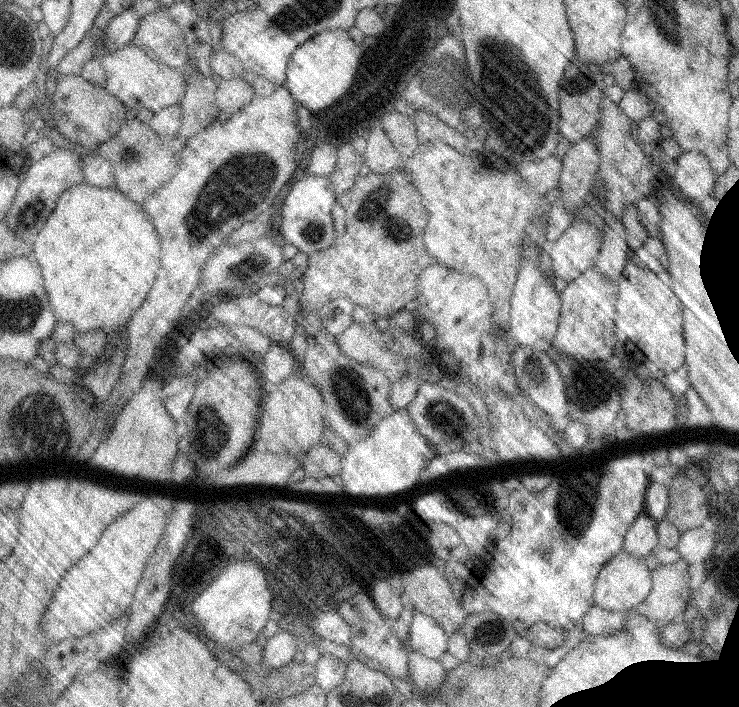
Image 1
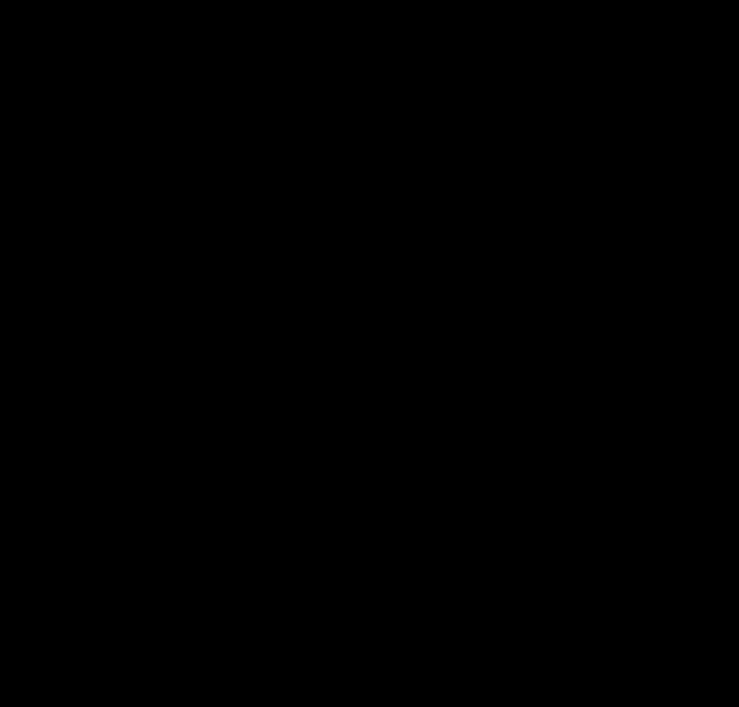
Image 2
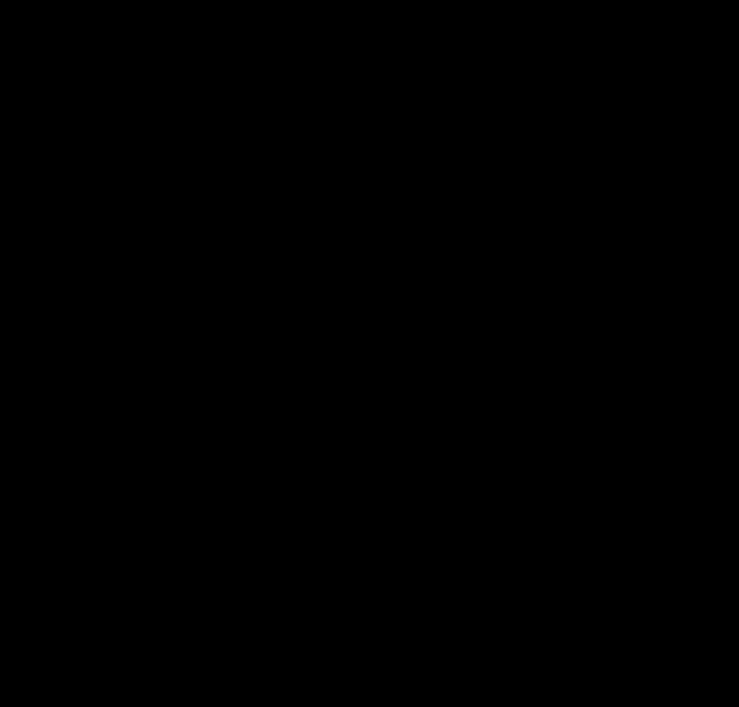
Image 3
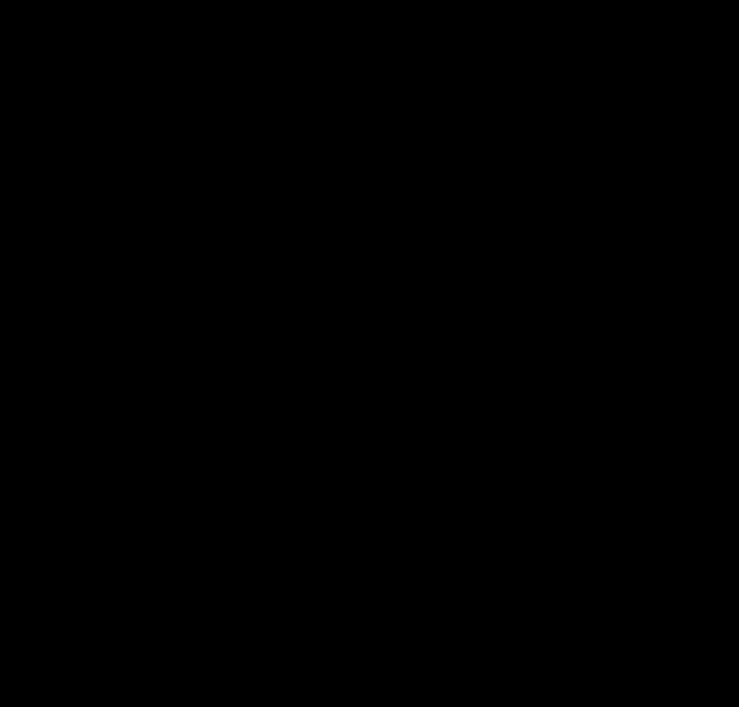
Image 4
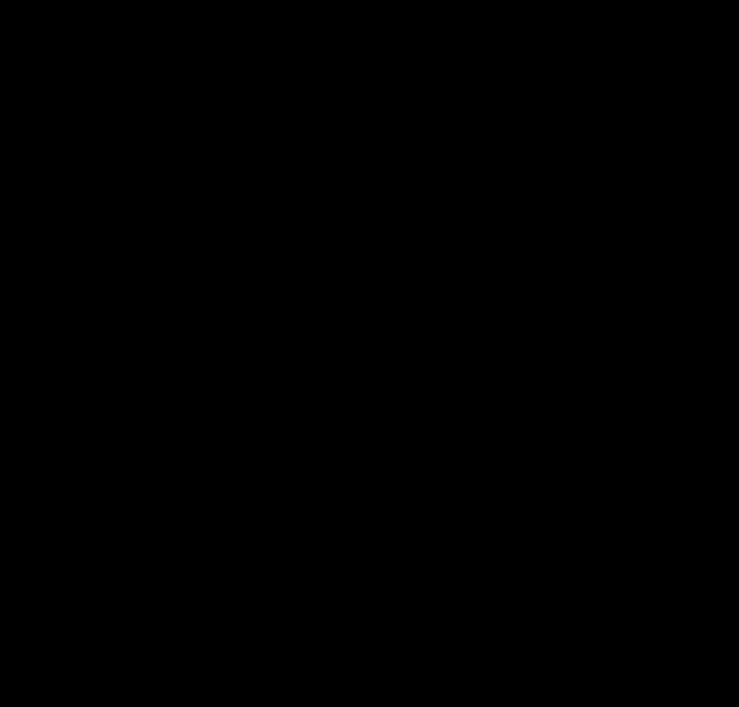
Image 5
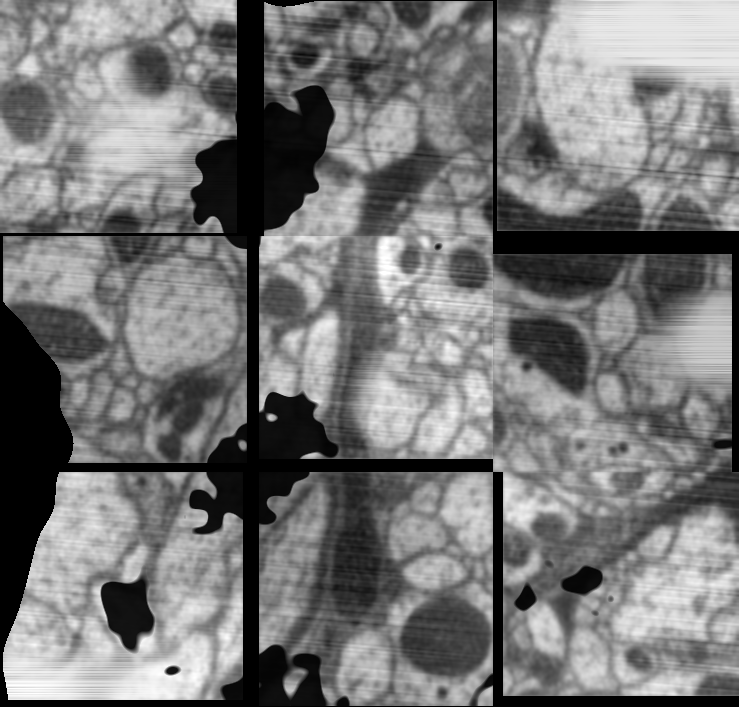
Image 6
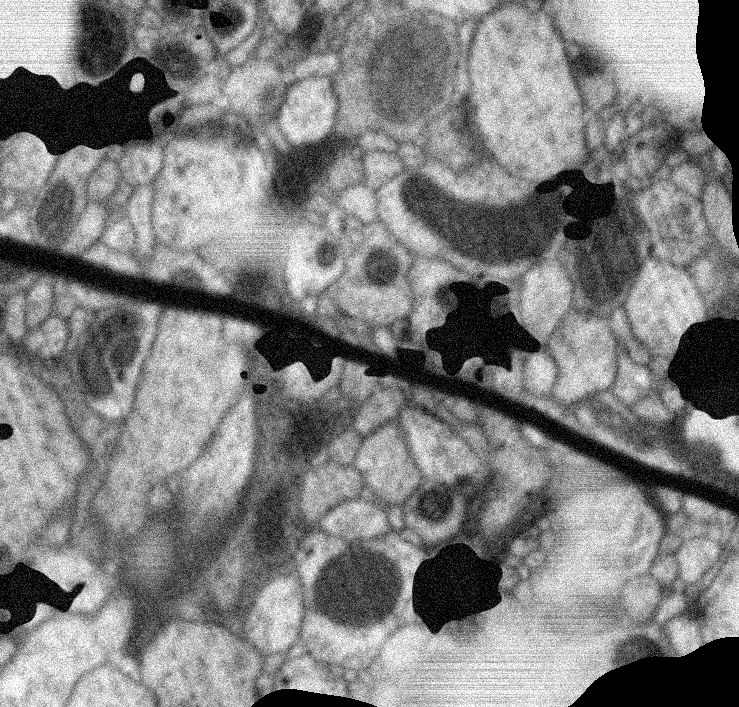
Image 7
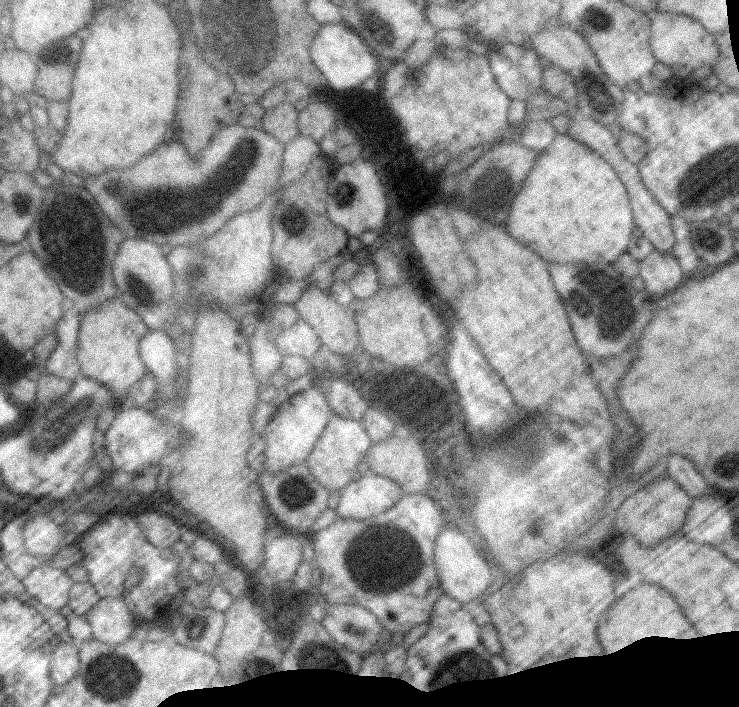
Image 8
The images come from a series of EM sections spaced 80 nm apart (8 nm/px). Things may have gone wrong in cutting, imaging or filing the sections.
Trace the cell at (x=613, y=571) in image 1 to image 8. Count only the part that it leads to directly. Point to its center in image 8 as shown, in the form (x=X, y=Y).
(x=111, y=622)

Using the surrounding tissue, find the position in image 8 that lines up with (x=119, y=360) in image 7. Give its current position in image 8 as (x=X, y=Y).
(x=587, y=307)

